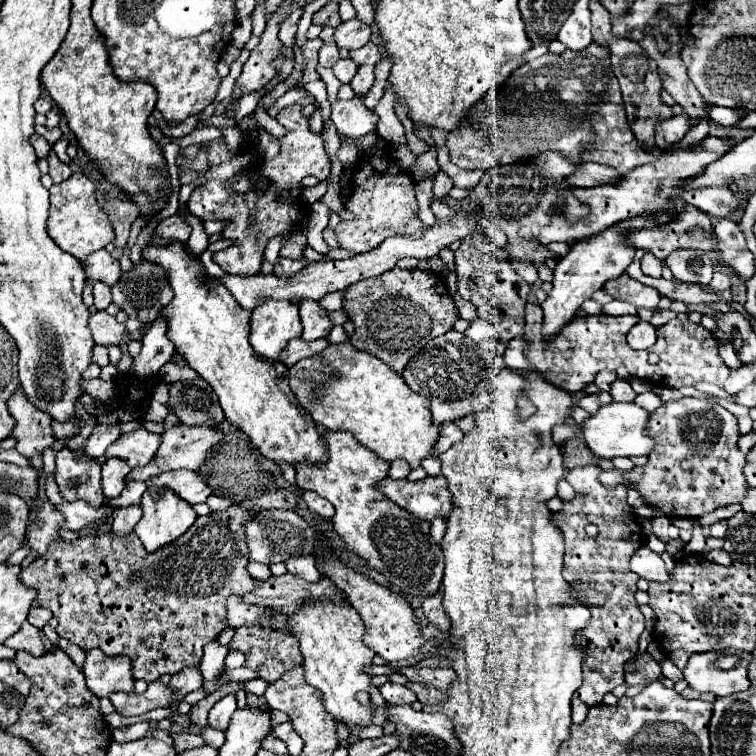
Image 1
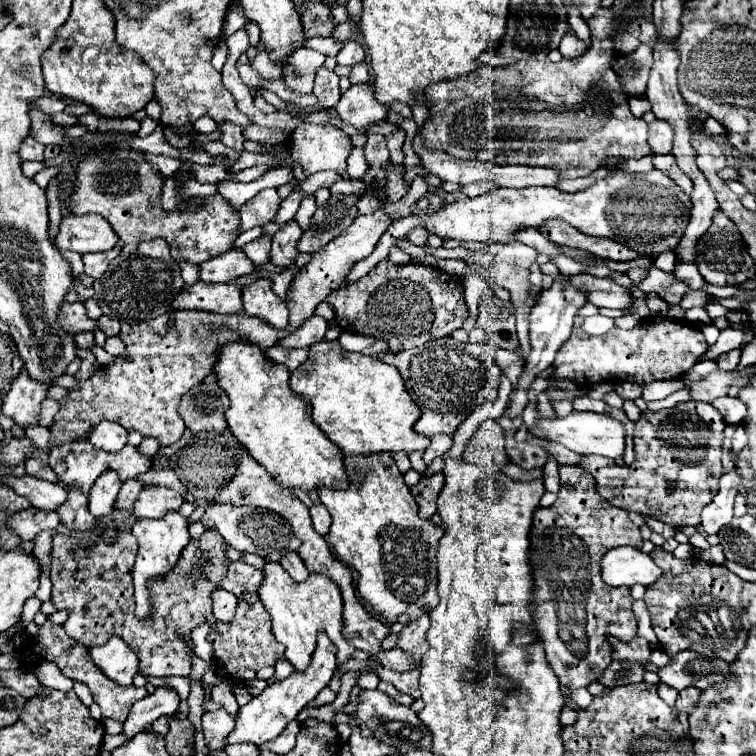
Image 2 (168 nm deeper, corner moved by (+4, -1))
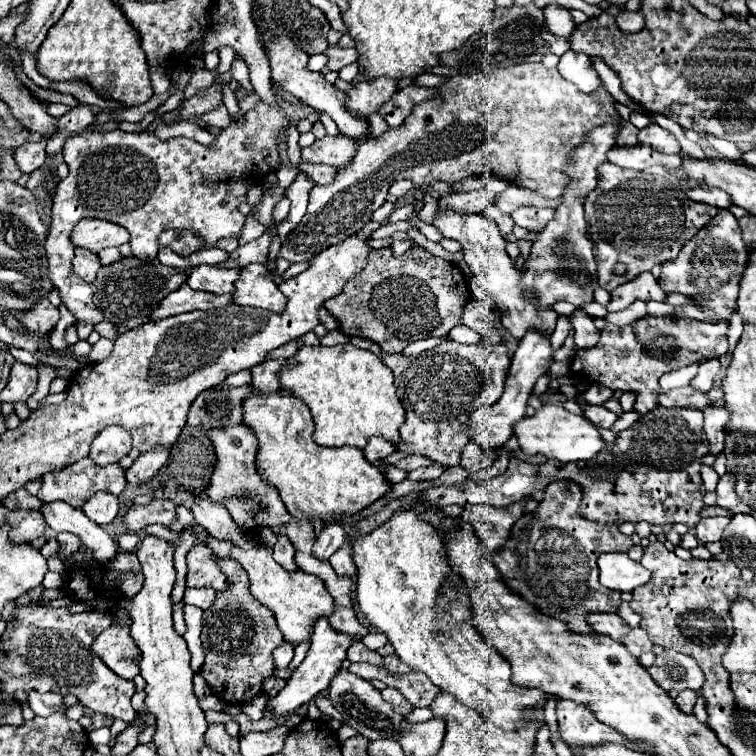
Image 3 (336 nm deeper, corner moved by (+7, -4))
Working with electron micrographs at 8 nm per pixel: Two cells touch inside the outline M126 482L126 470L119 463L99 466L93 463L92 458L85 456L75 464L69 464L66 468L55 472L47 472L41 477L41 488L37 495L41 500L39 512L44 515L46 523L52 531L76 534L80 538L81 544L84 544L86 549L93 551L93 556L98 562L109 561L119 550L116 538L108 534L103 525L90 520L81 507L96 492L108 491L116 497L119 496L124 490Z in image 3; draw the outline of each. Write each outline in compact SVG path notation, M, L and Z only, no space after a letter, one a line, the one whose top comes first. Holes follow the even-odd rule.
M85 456L75 464L69 464L66 468L55 472L47 472L41 477L41 488L38 498L41 501L65 500L71 506L82 507L86 500L100 491L108 491L114 496L119 496L126 486L126 470L119 463L99 466L93 463L92 458Z
M65 500L41 501L39 512L44 515L46 523L56 533L71 532L76 534L86 549L93 551L98 562L111 560L119 546L116 538L108 534L103 525L90 520L81 507L74 507Z

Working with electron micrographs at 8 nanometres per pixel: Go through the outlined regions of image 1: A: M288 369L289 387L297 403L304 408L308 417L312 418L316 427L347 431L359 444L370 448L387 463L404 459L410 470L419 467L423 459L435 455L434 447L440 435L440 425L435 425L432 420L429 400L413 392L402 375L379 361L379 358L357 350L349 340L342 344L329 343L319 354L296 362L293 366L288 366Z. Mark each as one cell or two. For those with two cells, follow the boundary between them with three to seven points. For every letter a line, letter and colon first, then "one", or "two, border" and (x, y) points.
A: one

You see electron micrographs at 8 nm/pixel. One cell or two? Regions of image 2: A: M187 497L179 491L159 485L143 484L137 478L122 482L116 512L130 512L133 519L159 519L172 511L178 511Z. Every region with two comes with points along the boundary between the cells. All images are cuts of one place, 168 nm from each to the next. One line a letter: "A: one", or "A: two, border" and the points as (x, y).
A: two, border (144, 485), (132, 504), (131, 512)

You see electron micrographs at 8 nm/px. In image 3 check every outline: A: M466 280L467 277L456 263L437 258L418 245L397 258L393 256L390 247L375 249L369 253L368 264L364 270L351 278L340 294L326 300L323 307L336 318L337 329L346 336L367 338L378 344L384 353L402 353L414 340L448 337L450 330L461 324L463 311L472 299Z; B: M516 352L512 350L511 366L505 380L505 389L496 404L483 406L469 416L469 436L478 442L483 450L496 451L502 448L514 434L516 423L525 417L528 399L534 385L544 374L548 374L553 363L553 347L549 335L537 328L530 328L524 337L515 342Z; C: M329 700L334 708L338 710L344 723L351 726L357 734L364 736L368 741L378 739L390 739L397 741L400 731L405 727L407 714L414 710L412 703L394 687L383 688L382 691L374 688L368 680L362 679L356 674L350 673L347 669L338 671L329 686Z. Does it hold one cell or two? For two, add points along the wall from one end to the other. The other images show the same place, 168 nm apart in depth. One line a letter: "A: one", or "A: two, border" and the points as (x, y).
A: one
B: one
C: two, border (381, 692), (380, 695), (404, 717)

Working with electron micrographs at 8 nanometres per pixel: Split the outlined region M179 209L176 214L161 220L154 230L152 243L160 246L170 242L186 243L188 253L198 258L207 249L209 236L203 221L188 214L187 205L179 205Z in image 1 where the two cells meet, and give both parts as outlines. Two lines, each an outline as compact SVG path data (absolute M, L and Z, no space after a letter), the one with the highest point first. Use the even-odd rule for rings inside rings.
M179 205L179 209L185 214L185 219L192 229L186 243L188 253L198 258L207 249L209 236L204 230L203 221L199 220L197 216L188 214L187 205Z
M180 210L169 218L161 220L158 225L154 230L152 243L160 246L170 242L187 243L192 232L191 226L185 219L185 214Z

